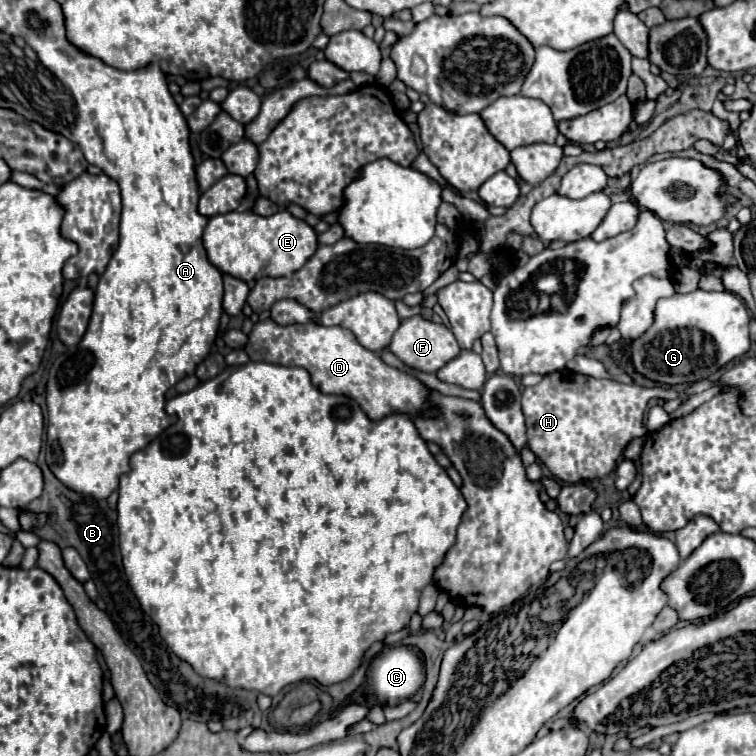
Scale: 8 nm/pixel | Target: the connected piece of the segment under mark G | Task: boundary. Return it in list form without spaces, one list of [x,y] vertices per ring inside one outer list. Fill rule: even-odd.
[[[696,289],[686,295],[674,293],[656,303],[652,327],[642,337],[632,339],[630,363],[636,373],[670,387],[708,379],[716,373],[716,365],[724,367],[750,349],[748,323],[746,305],[730,291],[714,293]]]

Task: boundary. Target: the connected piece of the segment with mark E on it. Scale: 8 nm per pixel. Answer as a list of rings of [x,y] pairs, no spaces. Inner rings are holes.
[[[230,211],[208,219],[204,229],[204,247],[216,269],[248,283],[262,277],[286,277],[298,271],[318,249],[316,237],[318,235],[310,225],[292,217],[288,211],[280,211],[270,217],[262,217],[252,211]]]

